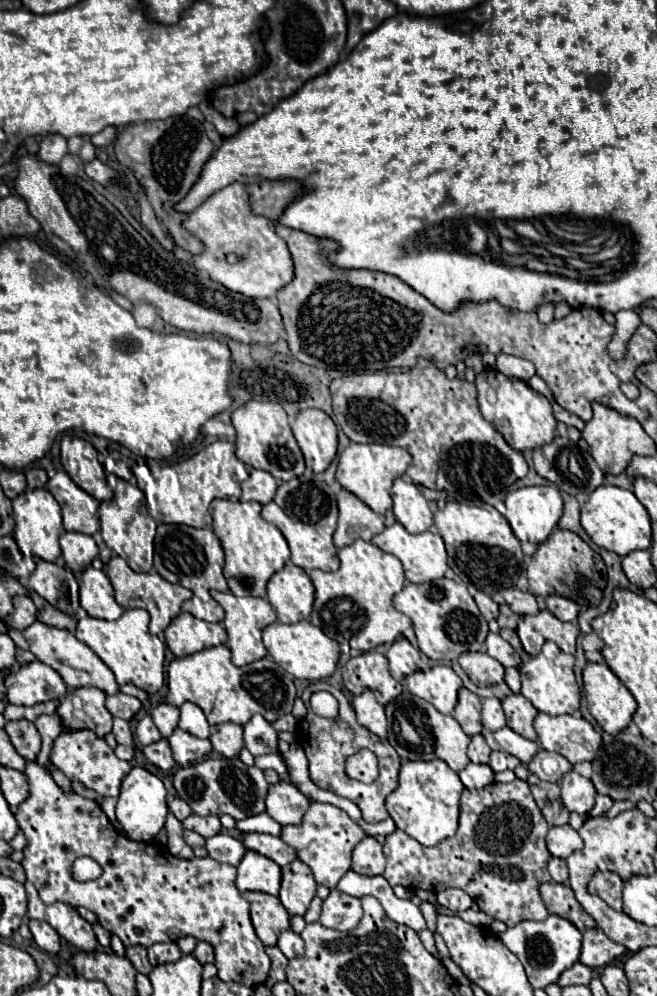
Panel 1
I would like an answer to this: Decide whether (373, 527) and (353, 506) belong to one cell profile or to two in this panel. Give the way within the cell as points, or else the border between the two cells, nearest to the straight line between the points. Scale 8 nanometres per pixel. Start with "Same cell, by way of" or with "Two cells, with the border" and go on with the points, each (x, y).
Same cell, by way of (367, 513)

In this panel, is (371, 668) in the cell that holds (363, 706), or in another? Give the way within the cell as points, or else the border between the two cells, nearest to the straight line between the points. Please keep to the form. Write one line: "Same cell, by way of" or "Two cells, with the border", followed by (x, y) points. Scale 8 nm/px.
Two cells, with the border (351, 696), (357, 696), (358, 694), (361, 694), (362, 692), (369, 690), (373, 692), (373, 695), (376, 697), (376, 700), (380, 704), (385, 705)

